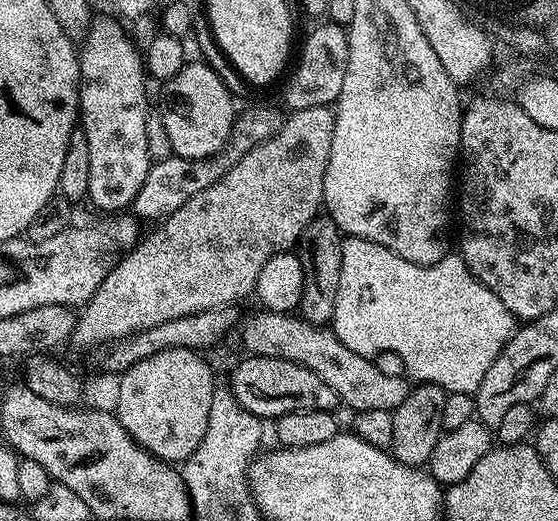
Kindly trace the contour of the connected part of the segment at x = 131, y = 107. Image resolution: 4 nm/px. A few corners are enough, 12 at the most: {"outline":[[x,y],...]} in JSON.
{"outline":[[110,16],[80,46],[88,198],[133,207],[152,165],[146,70],[164,84],[183,39],[143,54]]}

